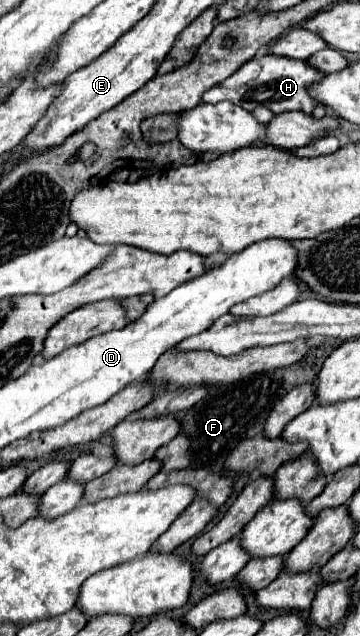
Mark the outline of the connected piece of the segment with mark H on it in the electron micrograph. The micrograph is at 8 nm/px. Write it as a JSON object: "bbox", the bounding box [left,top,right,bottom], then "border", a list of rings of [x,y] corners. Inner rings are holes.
{"bbox":[202,53,324,113],"border":[[[260,53],[246,61],[232,77],[226,81],[218,83],[206,95],[202,97],[204,103],[220,103],[220,101],[232,101],[240,107],[252,109],[254,105],[262,105],[274,113],[284,113],[284,111],[306,111],[312,113],[318,101],[310,95],[310,87],[320,83],[324,79],[324,71],[312,67],[304,59],[290,59],[282,55],[270,55],[270,53]]]}

